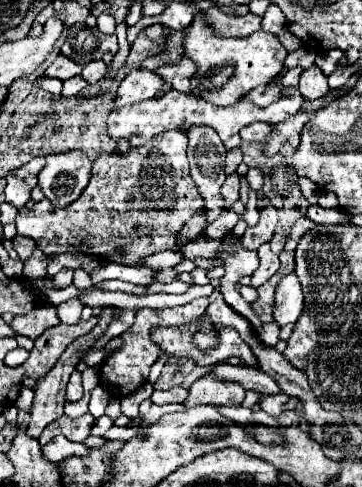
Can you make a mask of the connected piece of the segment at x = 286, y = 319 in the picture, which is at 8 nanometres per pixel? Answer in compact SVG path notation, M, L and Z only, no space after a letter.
M294 273L286 275L278 283L276 299L274 299L274 321L284 327L288 323L298 321L304 311L304 291Z

